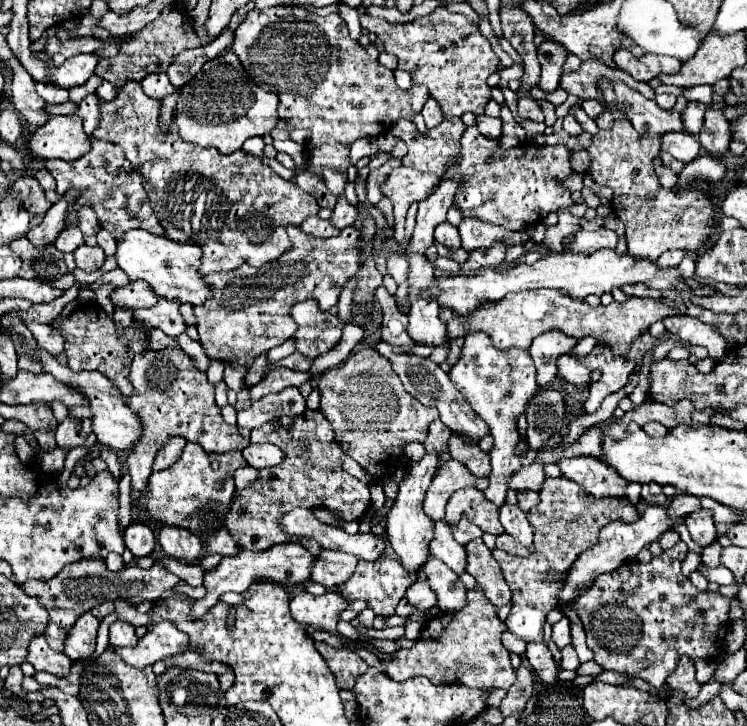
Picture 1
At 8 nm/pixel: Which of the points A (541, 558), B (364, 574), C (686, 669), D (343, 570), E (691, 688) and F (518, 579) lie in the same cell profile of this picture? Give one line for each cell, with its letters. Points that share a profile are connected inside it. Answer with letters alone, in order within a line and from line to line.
A F
B
C E
D

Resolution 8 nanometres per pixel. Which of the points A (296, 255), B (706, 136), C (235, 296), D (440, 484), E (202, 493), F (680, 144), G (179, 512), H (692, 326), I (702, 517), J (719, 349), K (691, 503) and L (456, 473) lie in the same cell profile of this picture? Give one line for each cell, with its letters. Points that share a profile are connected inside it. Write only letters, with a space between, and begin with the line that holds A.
A C
B
D L
E G
F
H J
I
K

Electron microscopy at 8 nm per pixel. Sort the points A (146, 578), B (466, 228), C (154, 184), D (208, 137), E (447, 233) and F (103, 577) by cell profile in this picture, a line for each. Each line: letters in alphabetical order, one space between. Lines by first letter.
A F
B
C
D
E

